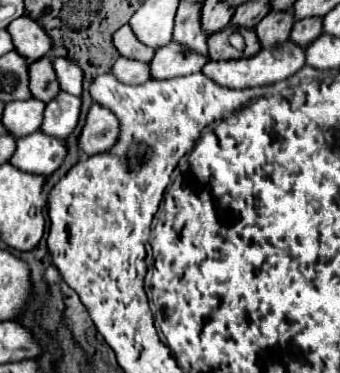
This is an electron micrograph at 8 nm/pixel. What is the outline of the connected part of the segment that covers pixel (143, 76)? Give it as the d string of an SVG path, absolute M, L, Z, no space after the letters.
M122 56L114 62L110 74L124 84L144 84L146 80L150 80L150 70L146 62L134 62Z

